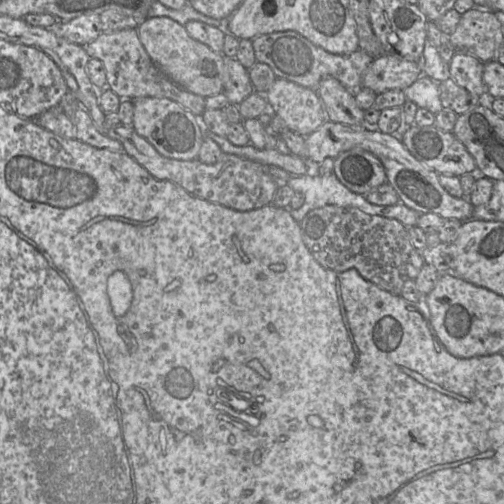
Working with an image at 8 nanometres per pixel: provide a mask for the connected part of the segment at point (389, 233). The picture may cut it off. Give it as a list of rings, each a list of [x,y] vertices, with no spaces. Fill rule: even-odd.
[[[323,206],[307,212],[299,222],[302,240],[314,260],[335,272],[356,270],[388,293],[399,296],[407,278],[405,265],[414,250],[407,228],[395,219],[369,215],[355,207]]]

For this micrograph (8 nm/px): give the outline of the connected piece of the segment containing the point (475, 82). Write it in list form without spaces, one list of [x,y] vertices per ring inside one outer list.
[[[456,52],[449,63],[449,78],[471,94],[485,99],[486,88],[483,82],[483,68],[484,63],[476,57]]]

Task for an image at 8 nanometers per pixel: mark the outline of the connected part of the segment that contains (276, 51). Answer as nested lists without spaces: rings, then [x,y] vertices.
[[[290,30],[263,34],[251,41],[256,61],[267,64],[276,78],[283,78],[315,90],[324,77],[331,76],[337,79],[348,91],[355,93],[362,88],[363,74],[374,60],[373,57],[360,49],[343,55],[329,53],[296,31]]]

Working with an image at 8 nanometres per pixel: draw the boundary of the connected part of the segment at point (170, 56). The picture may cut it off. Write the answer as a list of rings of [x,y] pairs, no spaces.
[[[148,17],[137,26],[139,39],[158,68],[176,85],[204,98],[222,93],[224,85],[223,54],[192,38],[184,25],[169,17]]]

